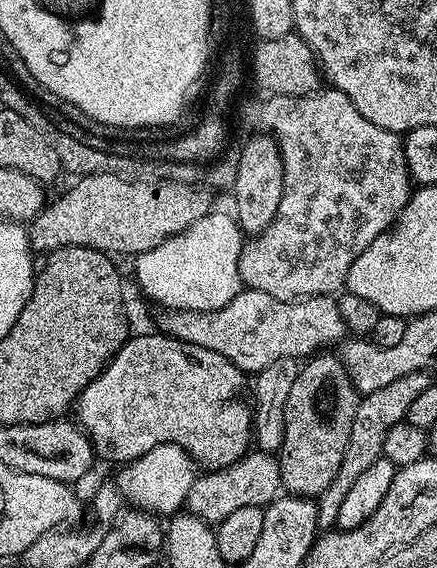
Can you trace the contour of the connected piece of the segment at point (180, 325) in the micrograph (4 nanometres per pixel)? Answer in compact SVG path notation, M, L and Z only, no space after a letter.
M242 288L241 292L218 309L196 313L186 309L162 312L156 328L168 337L174 337L187 343L195 343L195 347L207 347L207 351L216 351L223 355L235 367L239 367L246 375L256 375L267 363L275 363L275 359L296 357L308 359L326 347L334 346L346 340L347 330L343 323L343 315L339 315L339 307L332 296L328 297L303 297L299 301L284 301L275 299L275 295L266 295L264 291Z

